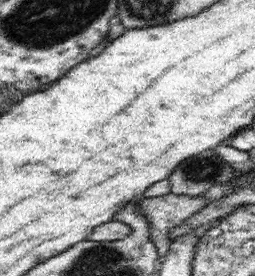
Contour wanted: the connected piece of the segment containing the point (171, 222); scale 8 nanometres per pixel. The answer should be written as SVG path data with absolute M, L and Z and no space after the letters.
M172 192L164 196L138 198L141 211L145 214L147 221L150 223L149 237L156 245L159 256L166 256L172 240L169 239L169 229L174 226L180 226L187 218L194 216L202 207L205 207L210 200L201 195L177 195Z

